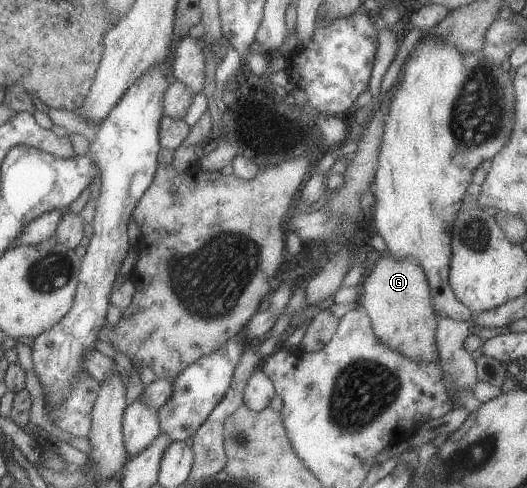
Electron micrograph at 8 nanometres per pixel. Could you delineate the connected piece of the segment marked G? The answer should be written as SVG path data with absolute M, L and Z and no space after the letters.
M388 253L376 255L374 268L360 281L358 303L366 310L374 335L388 349L411 359L418 365L437 362L435 342L436 313L429 292L429 277L409 258L395 260Z

